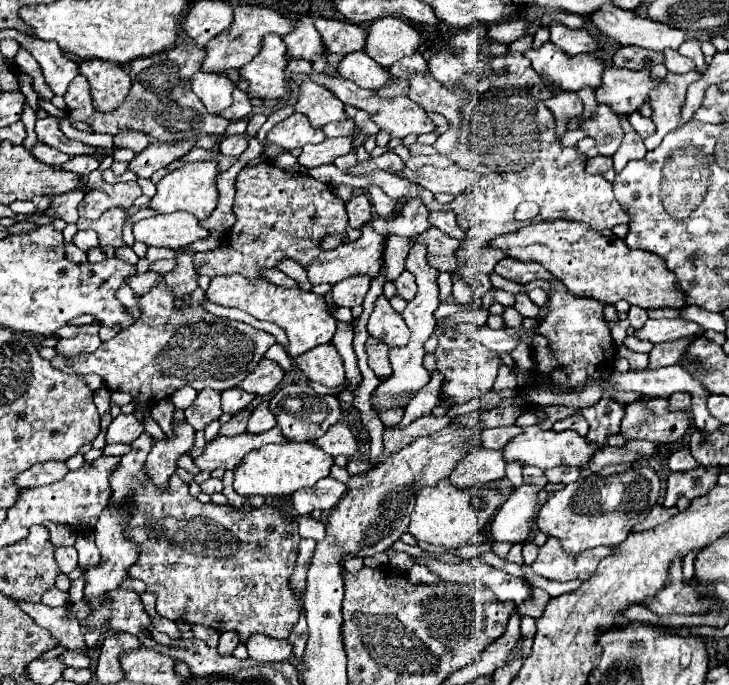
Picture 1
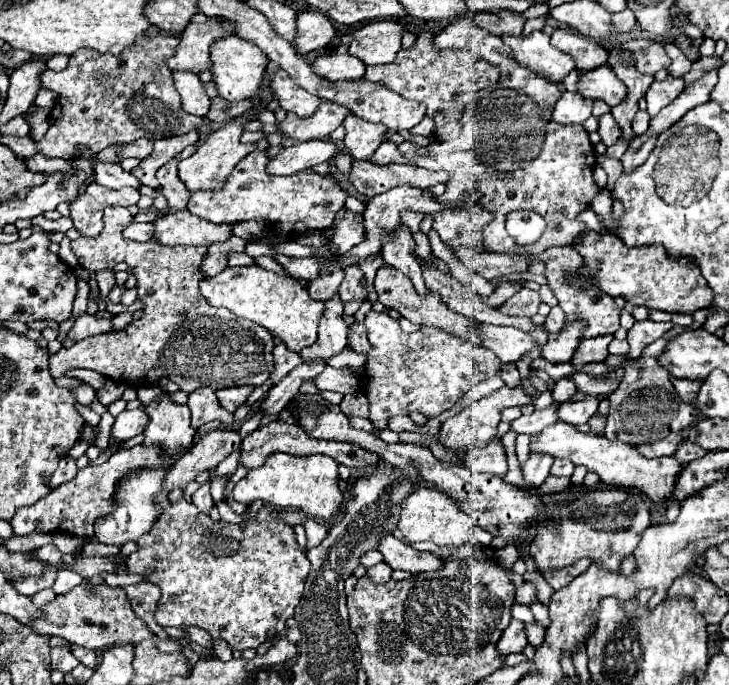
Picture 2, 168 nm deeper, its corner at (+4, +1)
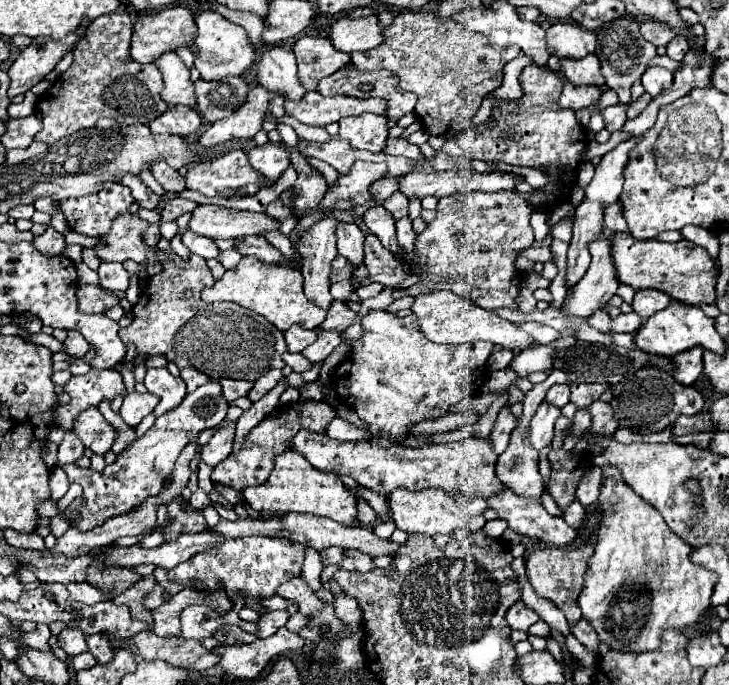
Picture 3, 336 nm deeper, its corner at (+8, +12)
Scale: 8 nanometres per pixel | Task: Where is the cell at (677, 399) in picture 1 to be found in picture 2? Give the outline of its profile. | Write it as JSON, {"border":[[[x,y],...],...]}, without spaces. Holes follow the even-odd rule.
{"border":[[[672,379],[672,385],[676,387],[676,393],[686,401],[692,403],[698,395],[698,389],[702,385],[702,381],[698,379]]]}

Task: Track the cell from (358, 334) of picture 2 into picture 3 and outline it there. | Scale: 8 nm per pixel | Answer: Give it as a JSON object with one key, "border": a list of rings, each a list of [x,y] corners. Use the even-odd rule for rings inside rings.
{"border":[[[334,300],[326,320],[322,322],[322,330],[336,330],[342,334],[354,322],[354,318],[356,318],[356,312],[352,312],[344,302]]]}

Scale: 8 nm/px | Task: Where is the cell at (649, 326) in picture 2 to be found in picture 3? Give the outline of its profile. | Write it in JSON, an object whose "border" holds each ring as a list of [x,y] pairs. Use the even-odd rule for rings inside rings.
{"border":[[[636,312],[620,314],[618,318],[612,320],[612,330],[614,332],[630,332],[630,334],[634,334],[642,326],[642,322],[644,322],[644,318],[638,316]]]}

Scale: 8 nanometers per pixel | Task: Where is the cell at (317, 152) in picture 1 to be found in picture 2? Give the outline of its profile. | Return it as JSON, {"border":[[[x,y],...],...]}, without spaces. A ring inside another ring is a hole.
{"border":[[[332,141],[294,143],[282,149],[276,157],[272,157],[266,165],[266,171],[270,175],[294,175],[298,171],[328,161],[334,153],[336,153],[336,145]]]}

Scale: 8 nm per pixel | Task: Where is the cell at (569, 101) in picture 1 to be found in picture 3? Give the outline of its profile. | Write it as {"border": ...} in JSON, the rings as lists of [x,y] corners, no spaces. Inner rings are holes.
{"border":[[[570,82],[564,84],[564,90],[560,94],[558,106],[560,108],[570,108],[570,110],[582,110],[596,102],[600,98],[600,88],[598,86],[574,86]]]}

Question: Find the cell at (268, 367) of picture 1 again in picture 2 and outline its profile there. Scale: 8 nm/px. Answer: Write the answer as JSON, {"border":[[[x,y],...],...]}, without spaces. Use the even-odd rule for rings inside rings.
{"border":[[[278,343],[274,347],[274,363],[276,363],[276,369],[274,369],[274,375],[270,377],[270,381],[278,383],[284,375],[288,375],[294,367],[298,367],[302,363],[302,357],[296,351],[290,351],[284,343]]]}

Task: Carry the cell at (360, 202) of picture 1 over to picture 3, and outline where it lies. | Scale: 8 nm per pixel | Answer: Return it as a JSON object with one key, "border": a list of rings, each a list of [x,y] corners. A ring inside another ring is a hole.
{"border":[[[340,222],[336,228],[338,254],[358,266],[364,258],[364,232],[354,222]]]}

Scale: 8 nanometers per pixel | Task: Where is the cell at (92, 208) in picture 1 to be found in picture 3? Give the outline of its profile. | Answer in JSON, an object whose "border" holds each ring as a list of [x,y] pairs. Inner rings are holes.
{"border":[[[110,182],[102,184],[102,190],[82,198],[70,198],[60,202],[68,226],[86,236],[102,236],[110,230],[116,214],[126,212],[134,202],[128,186]]]}

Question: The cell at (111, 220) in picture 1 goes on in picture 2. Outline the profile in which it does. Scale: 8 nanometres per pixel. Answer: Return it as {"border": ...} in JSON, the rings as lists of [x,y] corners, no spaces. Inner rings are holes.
{"border":[[[106,207],[104,211],[104,231],[94,237],[80,237],[72,241],[72,251],[78,257],[78,263],[84,269],[98,272],[100,270],[112,269],[117,263],[128,263],[132,271],[136,271],[136,289],[138,289],[138,299],[142,299],[144,309],[142,317],[138,321],[132,321],[128,331],[120,333],[106,333],[106,335],[96,335],[82,339],[74,343],[70,349],[62,347],[56,355],[49,357],[49,370],[54,379],[64,376],[64,371],[68,367],[82,367],[82,369],[92,369],[106,379],[126,383],[130,387],[140,387],[150,383],[152,371],[154,371],[154,383],[158,377],[168,377],[170,381],[182,385],[186,393],[198,389],[200,385],[208,385],[216,391],[218,403],[234,413],[254,391],[254,387],[260,387],[274,371],[274,359],[272,359],[272,349],[274,349],[274,335],[266,331],[264,327],[244,321],[242,317],[236,317],[232,311],[222,309],[222,307],[212,307],[206,303],[200,295],[200,281],[208,279],[202,273],[202,261],[206,259],[208,249],[206,247],[166,247],[160,243],[136,243],[130,241],[122,235],[124,227],[132,223],[132,215],[124,207]]]}

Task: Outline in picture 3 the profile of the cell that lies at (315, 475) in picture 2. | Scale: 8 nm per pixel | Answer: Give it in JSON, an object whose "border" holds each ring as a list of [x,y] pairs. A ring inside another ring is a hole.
{"border":[[[286,450],[274,458],[274,470],[270,472],[266,484],[244,488],[242,494],[254,510],[266,514],[306,512],[314,516],[326,516],[344,526],[350,526],[356,520],[356,498],[344,488],[342,480],[334,472],[318,472],[318,468],[314,468],[294,450]]]}

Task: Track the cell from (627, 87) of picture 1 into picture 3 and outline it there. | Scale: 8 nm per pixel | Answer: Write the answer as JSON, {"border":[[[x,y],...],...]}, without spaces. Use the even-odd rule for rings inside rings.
{"border":[[[590,54],[590,56],[580,58],[580,60],[564,58],[562,60],[562,70],[566,74],[566,80],[576,84],[576,86],[582,86],[582,84],[604,86],[602,68],[600,68],[600,60],[598,60],[596,54]]]}

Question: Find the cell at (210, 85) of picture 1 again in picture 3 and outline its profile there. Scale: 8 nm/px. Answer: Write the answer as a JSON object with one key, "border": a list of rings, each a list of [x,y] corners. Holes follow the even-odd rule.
{"border":[[[176,52],[162,54],[156,60],[156,66],[164,76],[162,98],[170,106],[178,106],[178,104],[190,106],[190,108],[196,106],[196,94],[194,94],[194,84],[190,80],[190,70],[180,60],[180,56]]]}

